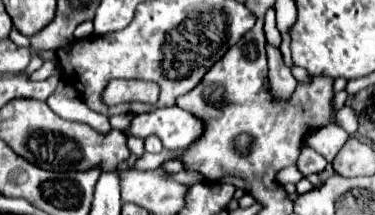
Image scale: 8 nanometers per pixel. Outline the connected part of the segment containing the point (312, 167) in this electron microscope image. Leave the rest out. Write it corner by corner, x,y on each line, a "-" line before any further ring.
304,148
300,152
300,158
298,158
298,170
304,174
304,176
310,176
310,174
320,174
324,168
326,168
326,160
314,152
312,148

